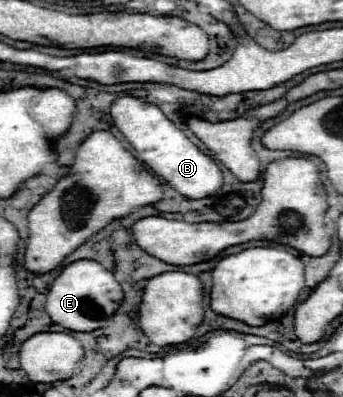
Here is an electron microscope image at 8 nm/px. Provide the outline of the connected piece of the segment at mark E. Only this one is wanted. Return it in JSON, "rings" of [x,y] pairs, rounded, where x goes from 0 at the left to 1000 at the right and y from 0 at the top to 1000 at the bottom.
{"rings":[[[222,655],[198,665],[157,705],[140,736],[134,786],[152,811],[175,816],[204,836],[268,836],[297,826],[303,806],[332,796],[332,786],[356,766],[356,751],[362,736],[321,680],[309,680],[292,660],[274,655]]]}

